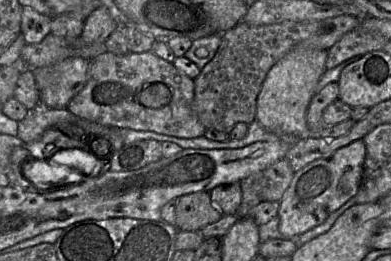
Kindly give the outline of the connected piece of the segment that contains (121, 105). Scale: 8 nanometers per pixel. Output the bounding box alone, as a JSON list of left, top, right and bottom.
[66,50,206,138]

